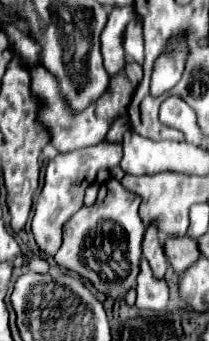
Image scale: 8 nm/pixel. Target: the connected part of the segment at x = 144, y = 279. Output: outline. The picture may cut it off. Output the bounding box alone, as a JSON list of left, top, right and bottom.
[137,259,169,309]

